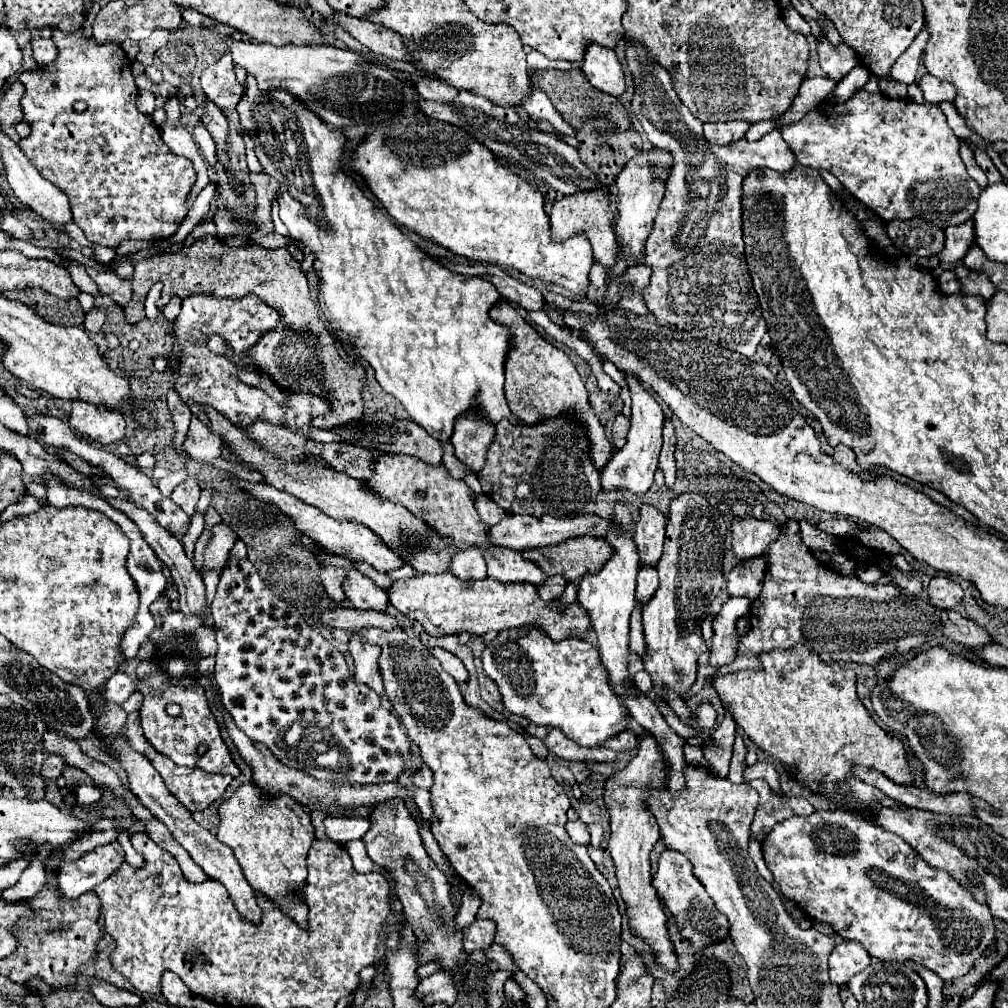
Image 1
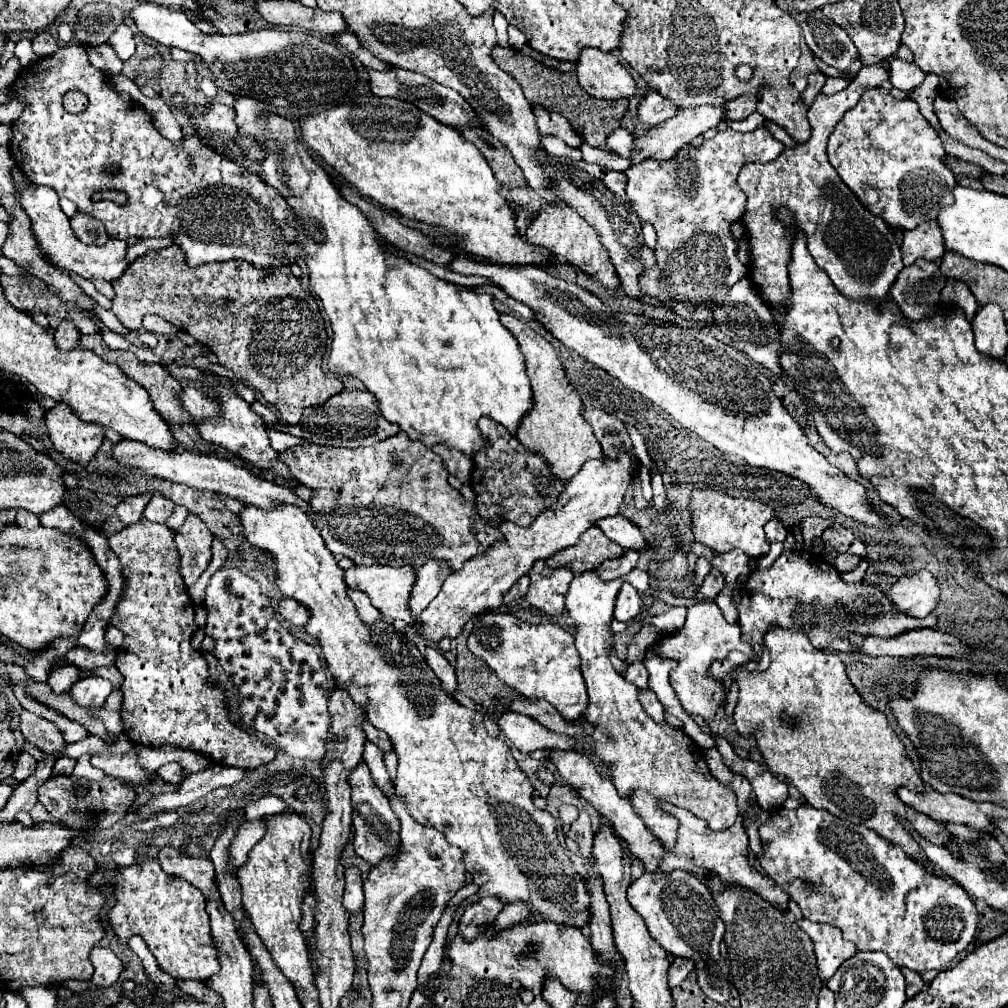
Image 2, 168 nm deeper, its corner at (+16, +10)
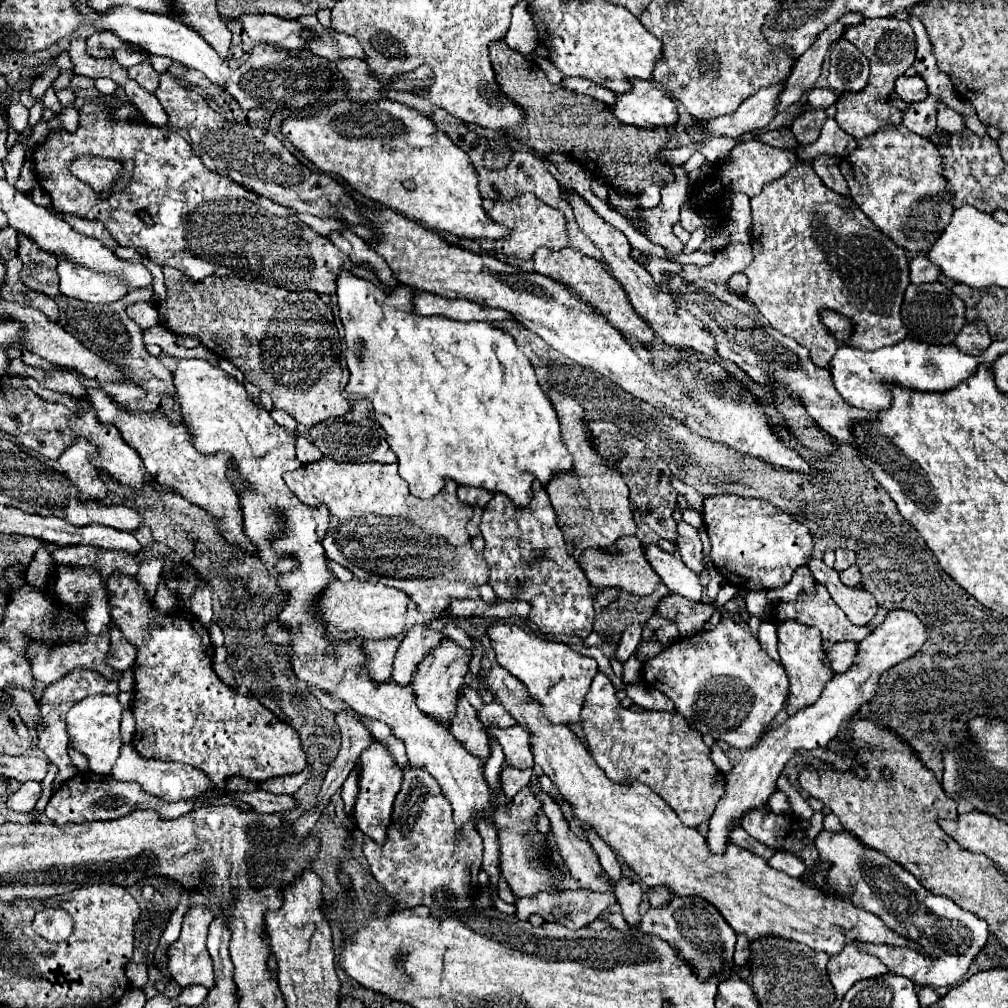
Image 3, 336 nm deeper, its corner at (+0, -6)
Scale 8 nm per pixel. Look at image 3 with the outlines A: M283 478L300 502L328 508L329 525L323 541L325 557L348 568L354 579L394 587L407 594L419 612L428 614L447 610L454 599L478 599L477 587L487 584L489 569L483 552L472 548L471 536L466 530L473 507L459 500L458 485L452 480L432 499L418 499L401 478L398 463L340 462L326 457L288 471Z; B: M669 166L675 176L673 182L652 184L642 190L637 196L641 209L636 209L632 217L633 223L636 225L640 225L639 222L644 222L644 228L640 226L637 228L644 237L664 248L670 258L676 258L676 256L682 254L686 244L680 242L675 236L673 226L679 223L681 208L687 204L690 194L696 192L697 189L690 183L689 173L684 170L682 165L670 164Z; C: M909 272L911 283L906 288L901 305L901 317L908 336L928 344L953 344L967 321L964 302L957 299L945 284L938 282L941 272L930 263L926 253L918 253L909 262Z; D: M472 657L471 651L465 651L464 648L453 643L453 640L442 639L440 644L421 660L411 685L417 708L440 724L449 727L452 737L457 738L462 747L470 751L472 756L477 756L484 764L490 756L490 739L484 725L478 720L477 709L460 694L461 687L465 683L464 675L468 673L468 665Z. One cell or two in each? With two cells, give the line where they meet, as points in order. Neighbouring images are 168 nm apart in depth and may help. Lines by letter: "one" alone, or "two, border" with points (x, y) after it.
A: one
B: two, border (668, 184), (661, 190), (659, 202), (655, 206), (641, 209)
C: two, border (937, 281), (918, 284), (910, 283)
D: two, border (461, 695), (456, 701), (455, 713), (451, 719), (450, 726)

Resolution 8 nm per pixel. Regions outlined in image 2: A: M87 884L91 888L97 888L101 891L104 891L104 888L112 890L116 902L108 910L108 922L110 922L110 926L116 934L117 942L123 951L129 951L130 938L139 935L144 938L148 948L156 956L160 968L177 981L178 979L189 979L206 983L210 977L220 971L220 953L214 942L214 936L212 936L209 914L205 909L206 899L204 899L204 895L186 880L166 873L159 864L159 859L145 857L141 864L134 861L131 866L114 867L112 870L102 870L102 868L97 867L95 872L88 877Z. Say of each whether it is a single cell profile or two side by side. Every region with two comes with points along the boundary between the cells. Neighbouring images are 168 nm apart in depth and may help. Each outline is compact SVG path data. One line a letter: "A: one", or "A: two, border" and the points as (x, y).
A: one

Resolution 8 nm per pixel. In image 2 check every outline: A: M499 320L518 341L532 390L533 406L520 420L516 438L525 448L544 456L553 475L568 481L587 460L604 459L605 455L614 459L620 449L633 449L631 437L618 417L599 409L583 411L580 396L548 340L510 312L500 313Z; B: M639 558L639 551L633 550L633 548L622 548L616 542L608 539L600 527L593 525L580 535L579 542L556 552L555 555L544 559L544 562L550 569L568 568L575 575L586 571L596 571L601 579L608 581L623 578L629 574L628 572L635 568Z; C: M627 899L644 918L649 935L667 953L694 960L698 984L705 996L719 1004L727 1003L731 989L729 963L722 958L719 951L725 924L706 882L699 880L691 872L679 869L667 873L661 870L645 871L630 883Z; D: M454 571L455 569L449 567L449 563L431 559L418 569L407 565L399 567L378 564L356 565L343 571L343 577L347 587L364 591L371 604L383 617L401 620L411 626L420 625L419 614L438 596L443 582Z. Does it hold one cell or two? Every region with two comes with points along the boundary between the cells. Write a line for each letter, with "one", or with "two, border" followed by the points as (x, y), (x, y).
A: two, border (584, 412), (582, 416), (589, 423), (604, 455)
B: two, border (625, 549), (620, 556), (605, 559), (595, 570)
C: one
D: two, border (417, 569), (415, 572), (415, 582), (408, 597), (408, 609), (417, 618)

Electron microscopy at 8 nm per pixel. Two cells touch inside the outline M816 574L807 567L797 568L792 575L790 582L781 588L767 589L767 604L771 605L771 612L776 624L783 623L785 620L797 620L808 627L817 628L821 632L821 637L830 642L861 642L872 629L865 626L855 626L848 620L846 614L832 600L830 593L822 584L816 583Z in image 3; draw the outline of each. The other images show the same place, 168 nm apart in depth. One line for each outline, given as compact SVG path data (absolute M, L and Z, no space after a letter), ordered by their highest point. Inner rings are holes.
M807 567L797 568L790 582L781 588L767 589L766 600L768 605L777 602L796 601L800 593L813 593L816 588L816 574Z
M816 583L813 593L800 593L796 601L772 604L771 612L776 624L783 623L785 620L797 620L805 626L817 628L821 632L821 637L824 641L828 640L834 643L842 641L861 642L863 638L866 638L873 631L867 625L855 626L852 624L842 609L832 600L828 590L819 583Z

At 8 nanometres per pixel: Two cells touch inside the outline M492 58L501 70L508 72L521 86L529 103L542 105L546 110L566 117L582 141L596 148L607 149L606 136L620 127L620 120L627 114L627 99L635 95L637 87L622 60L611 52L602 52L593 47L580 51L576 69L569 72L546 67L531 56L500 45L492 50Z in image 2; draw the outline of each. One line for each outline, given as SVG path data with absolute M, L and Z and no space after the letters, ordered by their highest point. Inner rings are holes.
M496 45L492 50L492 58L501 70L508 72L521 86L529 103L542 105L546 110L566 117L574 132L582 138L583 142L596 148L607 149L606 136L613 132L615 128L620 127L620 120L627 114L627 98L604 100L589 96L588 92L581 88L575 70L564 72L546 67L531 56L524 55L516 49Z
M585 47L580 51L575 66L578 82L589 96L617 100L635 95L635 80L624 62L611 52Z

